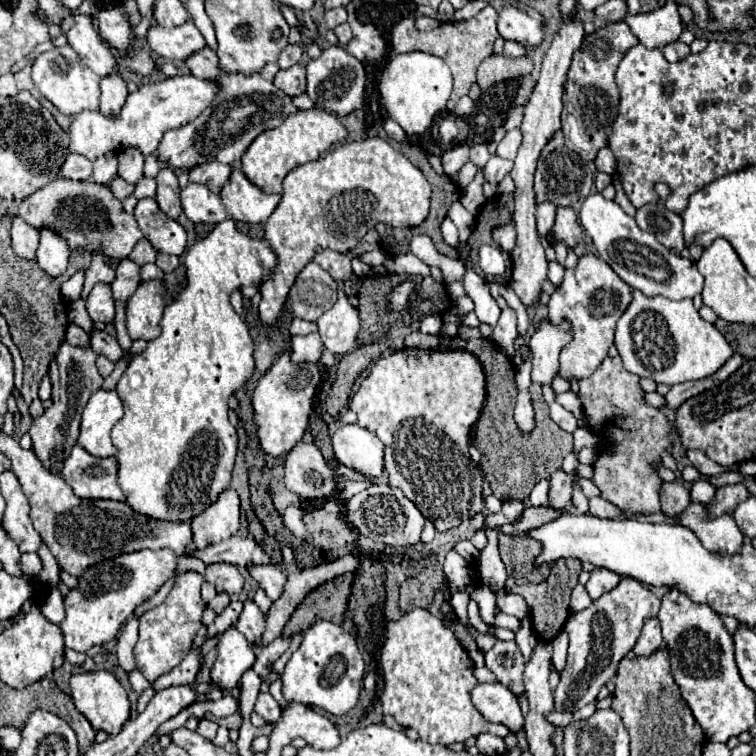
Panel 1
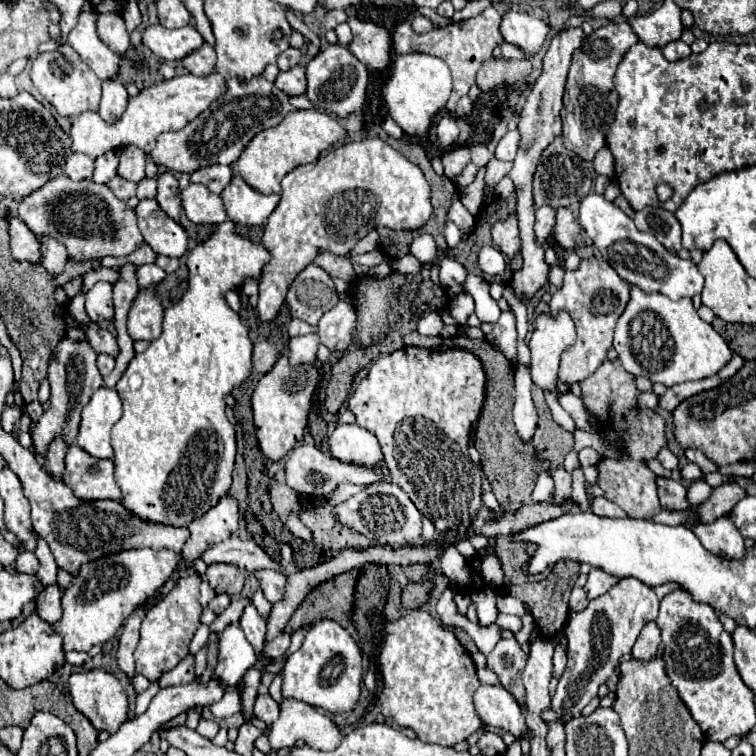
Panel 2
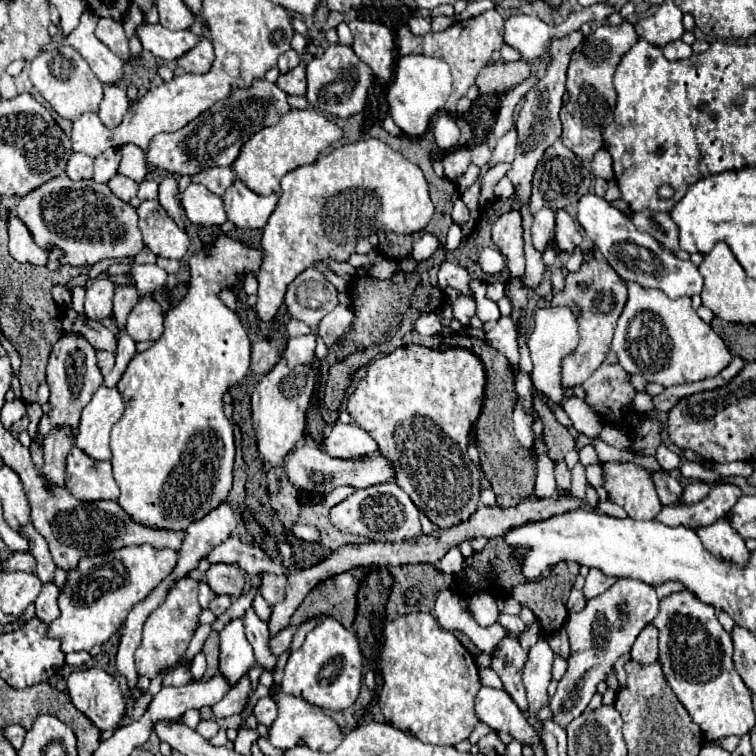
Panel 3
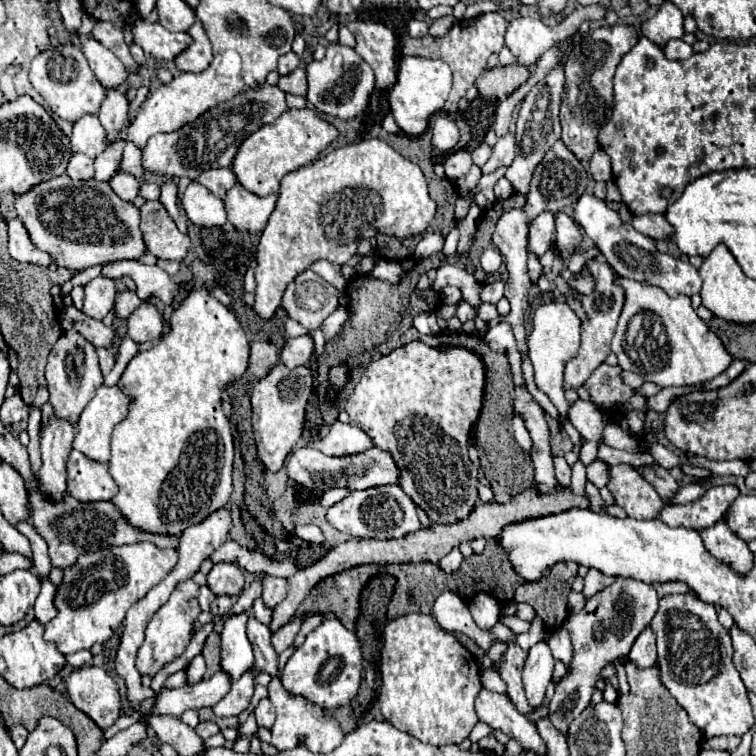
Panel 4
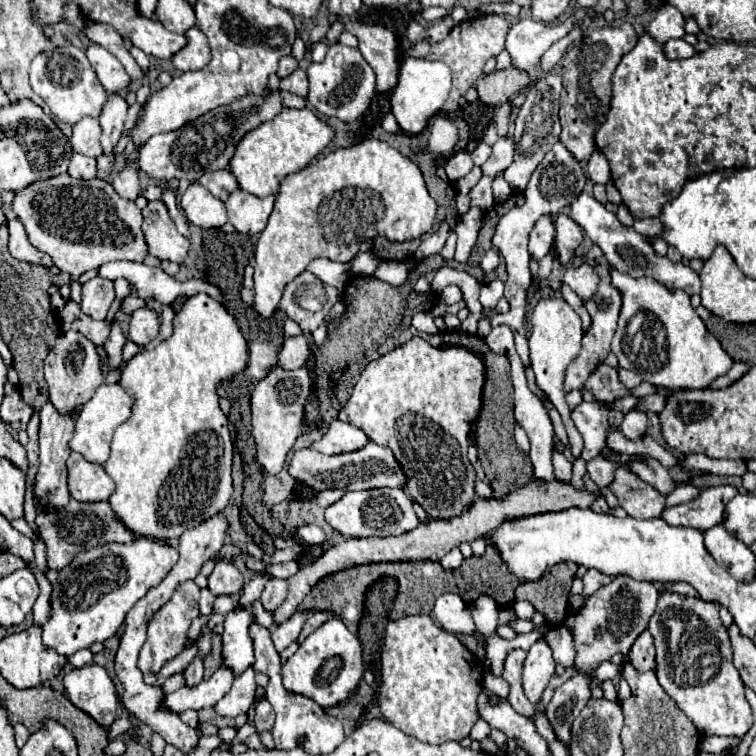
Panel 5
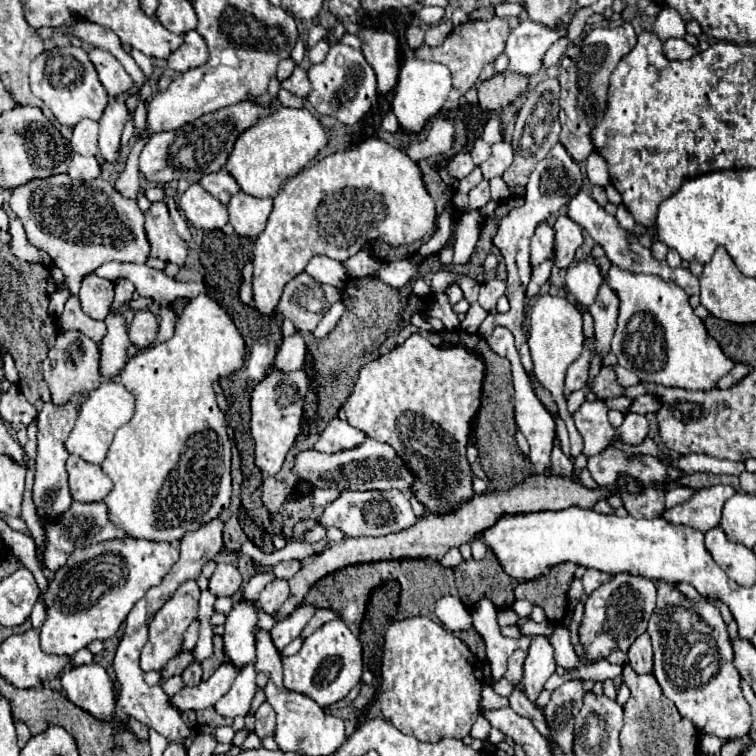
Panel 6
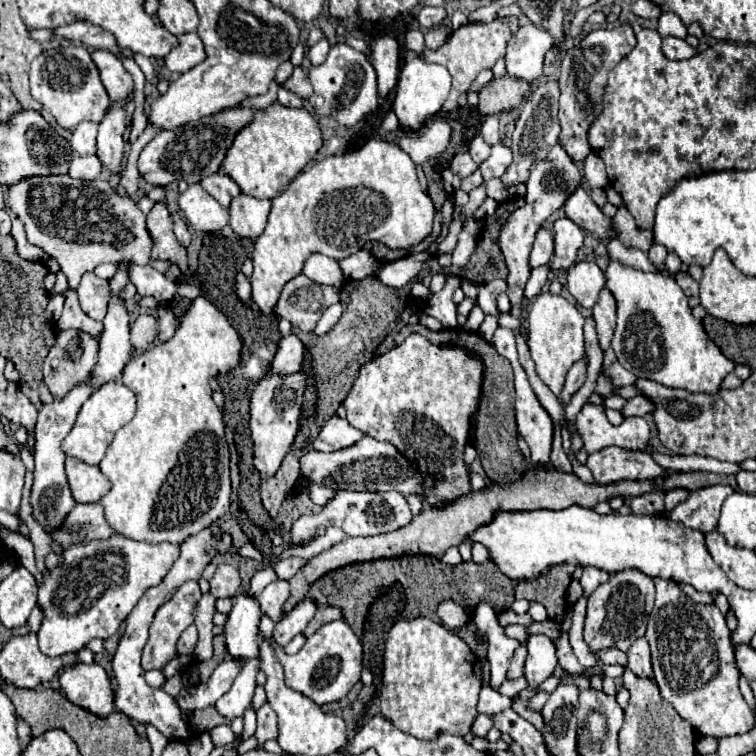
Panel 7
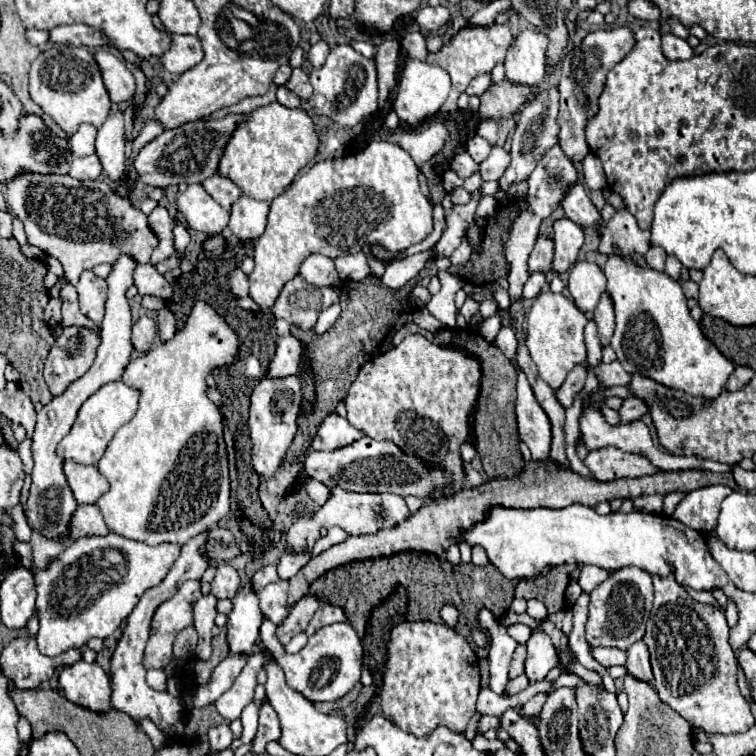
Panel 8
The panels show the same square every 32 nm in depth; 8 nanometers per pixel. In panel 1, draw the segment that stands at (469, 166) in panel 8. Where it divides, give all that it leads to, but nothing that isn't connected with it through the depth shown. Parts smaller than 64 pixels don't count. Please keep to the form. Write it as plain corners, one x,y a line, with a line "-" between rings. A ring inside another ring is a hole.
466,144
454,146
442,154
442,166
444,166
446,174
458,172
466,162
468,162
468,146

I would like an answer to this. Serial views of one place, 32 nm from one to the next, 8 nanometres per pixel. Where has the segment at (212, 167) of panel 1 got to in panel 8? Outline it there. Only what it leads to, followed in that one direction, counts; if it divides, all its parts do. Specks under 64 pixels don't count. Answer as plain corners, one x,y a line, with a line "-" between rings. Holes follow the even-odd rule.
214,174
214,176
206,178
206,180
202,182
202,186
204,186
204,190
206,190
222,208
226,208
226,210
230,210
232,202
242,196
242,190
240,190
230,178
220,176
220,174

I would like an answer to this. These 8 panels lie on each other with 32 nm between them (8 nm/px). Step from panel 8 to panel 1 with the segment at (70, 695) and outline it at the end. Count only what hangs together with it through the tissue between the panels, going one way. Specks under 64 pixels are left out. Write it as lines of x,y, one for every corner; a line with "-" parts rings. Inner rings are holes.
84,672
84,674
74,674
70,678
70,688
72,688
72,700
76,708
88,718
94,730
104,730
110,736
116,736
124,724
130,718
130,700
122,684
116,680
114,674
110,672

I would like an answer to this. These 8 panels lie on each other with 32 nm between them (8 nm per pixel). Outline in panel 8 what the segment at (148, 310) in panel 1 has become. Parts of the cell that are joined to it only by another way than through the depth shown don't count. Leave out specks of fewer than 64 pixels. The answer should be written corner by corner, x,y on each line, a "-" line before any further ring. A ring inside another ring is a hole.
140,316
132,326
132,346
136,352
146,352
156,344
158,328
150,316

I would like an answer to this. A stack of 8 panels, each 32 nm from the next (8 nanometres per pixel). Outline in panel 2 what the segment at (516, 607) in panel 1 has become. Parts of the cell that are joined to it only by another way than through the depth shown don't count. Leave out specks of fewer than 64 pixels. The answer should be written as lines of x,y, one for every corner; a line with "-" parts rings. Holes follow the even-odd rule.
500,590
500,592
498,592
498,612
516,614
516,616
522,618
522,616
526,614
526,604
524,604
520,598
508,594
506,590

